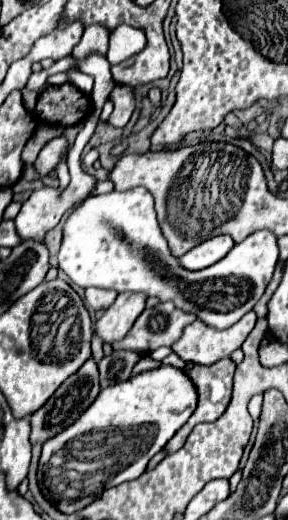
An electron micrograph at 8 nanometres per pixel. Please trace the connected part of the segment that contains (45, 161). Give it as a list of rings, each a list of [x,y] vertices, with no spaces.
[[[59,136],[59,138],[51,140],[51,142],[39,152],[37,160],[33,162],[33,166],[35,166],[37,172],[39,172],[39,176],[45,178],[47,174],[51,174],[51,172],[59,166],[59,162],[61,162],[61,158],[63,158],[63,154],[65,154],[67,150],[69,150],[69,142],[67,142],[65,136]]]

